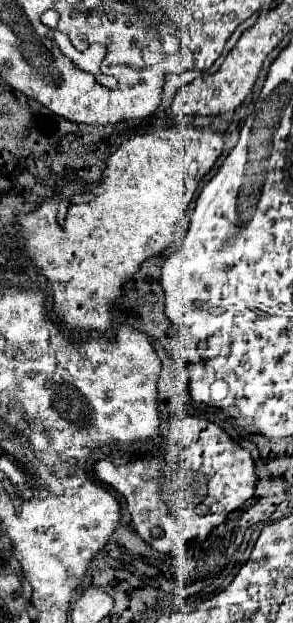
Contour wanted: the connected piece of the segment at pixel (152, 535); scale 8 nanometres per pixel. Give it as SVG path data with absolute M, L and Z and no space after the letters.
M171 415L169 437L163 439L159 447L165 447L167 475L161 474L159 458L150 455L124 465L114 464L112 457L106 457L97 462L94 469L102 482L99 486L104 485L117 500L125 499L134 530L141 539L159 553L179 557L187 553L191 541L205 541L213 527L223 523L233 509L253 497L257 467L251 453L235 443L219 425L195 415L181 419Z

